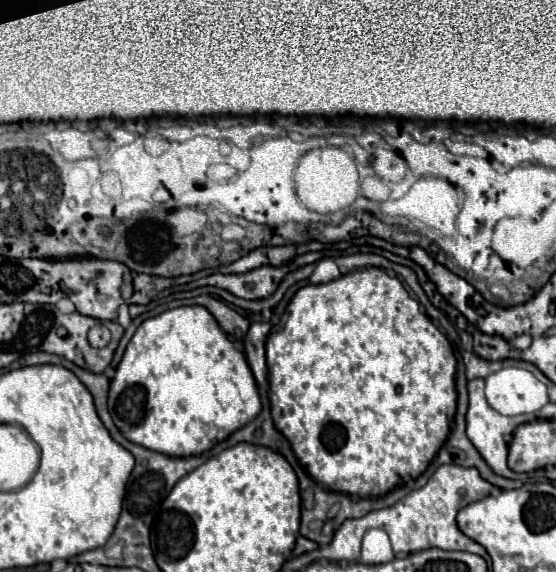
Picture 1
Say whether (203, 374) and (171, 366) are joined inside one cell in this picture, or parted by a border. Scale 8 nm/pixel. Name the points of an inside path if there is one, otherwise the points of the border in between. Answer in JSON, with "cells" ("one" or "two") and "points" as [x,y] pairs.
{"cells":"one","points":[[191,383]]}

